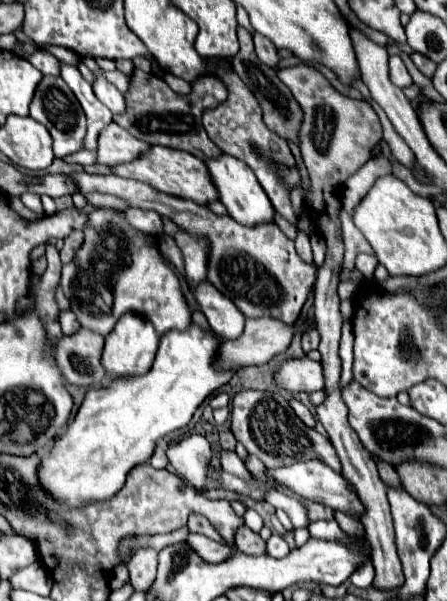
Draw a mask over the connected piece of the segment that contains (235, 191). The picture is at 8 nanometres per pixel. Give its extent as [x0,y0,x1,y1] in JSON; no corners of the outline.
[206,154,274,226]

